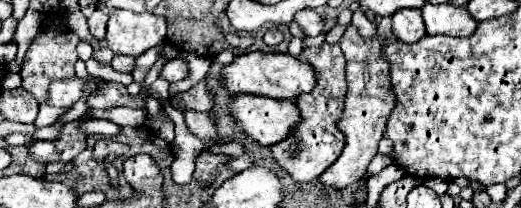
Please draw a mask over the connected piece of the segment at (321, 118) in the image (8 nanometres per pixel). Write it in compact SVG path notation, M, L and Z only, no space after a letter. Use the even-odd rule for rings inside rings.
M323 43L319 47L305 47L299 57L303 63L309 63L317 75L315 89L309 93L301 93L295 99L295 105L299 109L299 123L295 123L293 131L285 137L285 141L269 145L271 157L279 163L281 169L285 169L295 183L309 183L317 179L329 165L335 163L335 159L341 155L345 137L337 129L337 119L343 113L343 101L345 101L345 57L341 55L339 43Z

